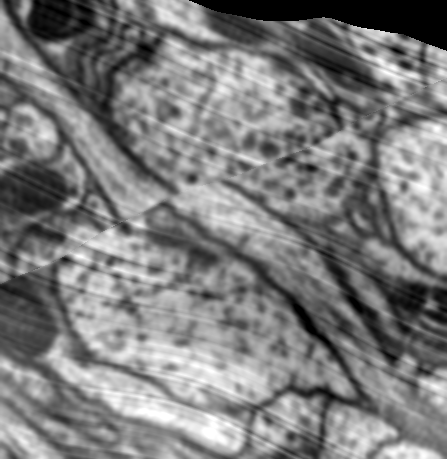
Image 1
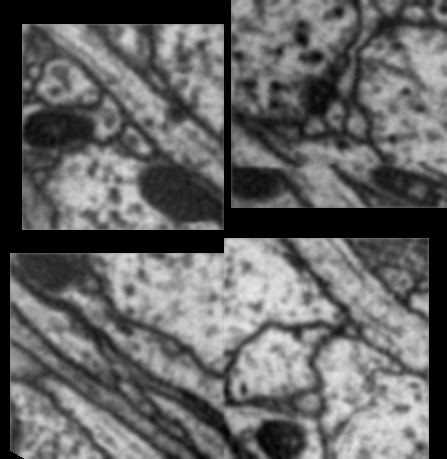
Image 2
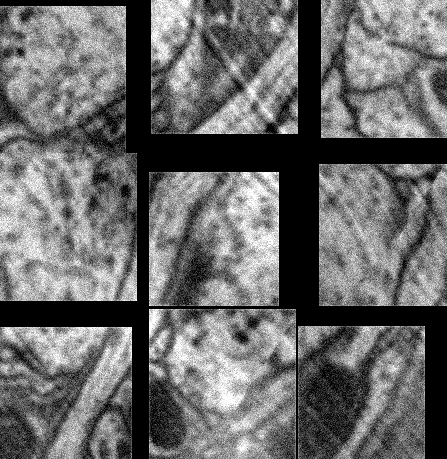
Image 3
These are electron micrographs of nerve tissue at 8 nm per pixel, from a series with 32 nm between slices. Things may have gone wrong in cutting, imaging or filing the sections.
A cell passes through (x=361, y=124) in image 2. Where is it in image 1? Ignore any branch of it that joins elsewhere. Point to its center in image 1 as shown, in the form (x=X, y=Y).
(x=384, y=231)

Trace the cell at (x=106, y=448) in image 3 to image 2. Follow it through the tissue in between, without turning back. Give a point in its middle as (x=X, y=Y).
(x=64, y=83)

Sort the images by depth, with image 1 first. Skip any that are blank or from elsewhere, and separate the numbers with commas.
1, 3, 2

